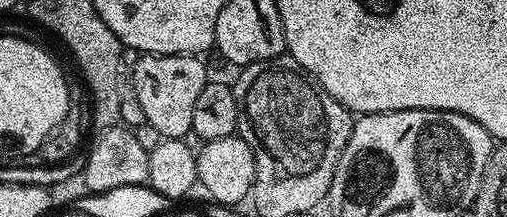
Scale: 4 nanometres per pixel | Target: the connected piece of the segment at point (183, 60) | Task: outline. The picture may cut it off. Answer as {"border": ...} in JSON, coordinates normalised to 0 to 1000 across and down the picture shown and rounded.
{"border":[[[278,249],[262,304],[260,447],[274,461],[282,535],[320,636],[365,636],[377,604],[377,530],[393,424],[416,341],[404,327],[398,272],[385,249]]]}

